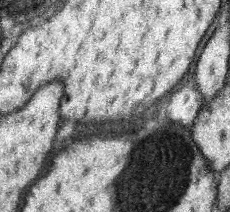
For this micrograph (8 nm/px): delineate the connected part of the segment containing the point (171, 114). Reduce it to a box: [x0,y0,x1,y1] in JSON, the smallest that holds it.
[166,81,205,129]

